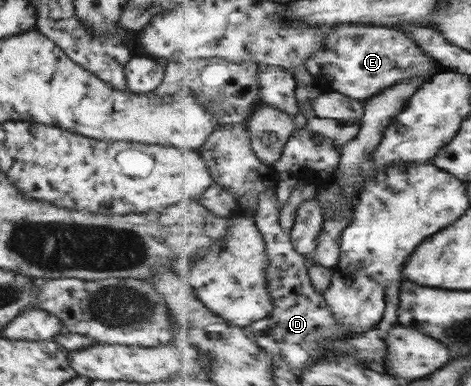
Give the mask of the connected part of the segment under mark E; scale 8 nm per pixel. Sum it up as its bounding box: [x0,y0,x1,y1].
[306,25,440,102]

